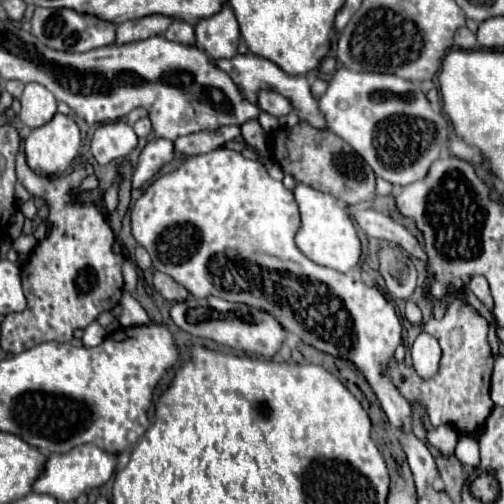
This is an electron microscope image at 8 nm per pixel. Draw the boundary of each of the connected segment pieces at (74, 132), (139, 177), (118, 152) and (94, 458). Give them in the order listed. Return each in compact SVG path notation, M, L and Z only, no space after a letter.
M55 114L45 126L33 128L25 140L27 164L41 176L63 174L79 154L79 126L65 114Z
M163 138L151 140L139 156L139 164L135 168L135 188L141 188L143 182L147 182L163 164L171 160L173 160L173 142Z
M125 120L101 124L89 144L91 156L99 164L109 164L113 160L119 160L127 156L137 146L137 136L133 128Z
M93 444L77 446L67 454L49 456L49 460L45 464L45 472L37 478L33 490L51 494L51 496L61 496L65 500L77 500L77 496L109 482L109 478L115 473L117 462L119 462L119 454L109 454L109 452L101 450L99 446L93 446Z

